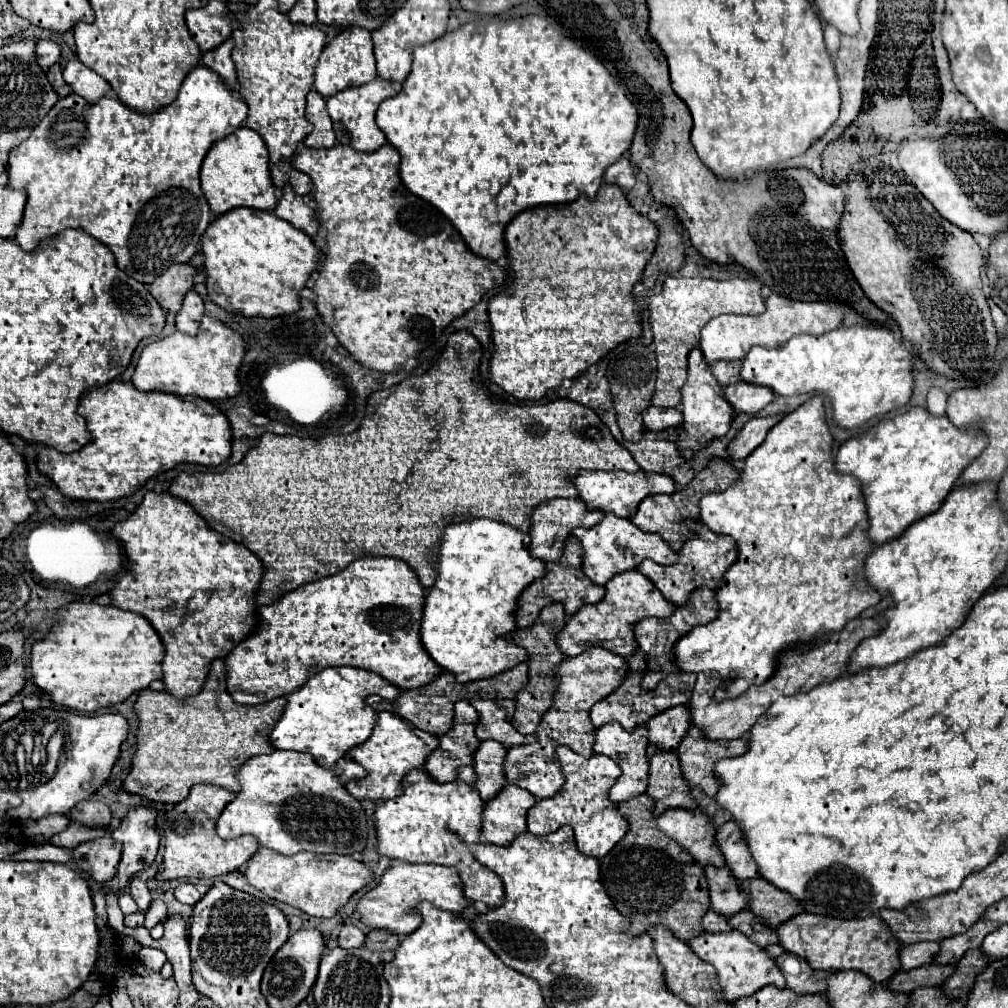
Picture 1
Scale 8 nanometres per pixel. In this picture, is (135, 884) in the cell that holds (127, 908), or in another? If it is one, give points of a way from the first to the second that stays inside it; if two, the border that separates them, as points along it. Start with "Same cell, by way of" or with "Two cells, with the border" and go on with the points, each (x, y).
Two cells, with the border (126, 890), (130, 893), (130, 895), (132, 895), (132, 899), (136, 901), (140, 911)

